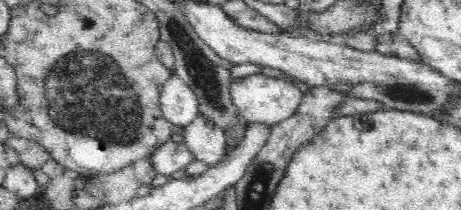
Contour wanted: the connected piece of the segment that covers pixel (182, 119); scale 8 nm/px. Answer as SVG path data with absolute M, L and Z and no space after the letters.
M173 74L160 92L162 116L177 126L187 126L198 117L198 102L194 91Z

